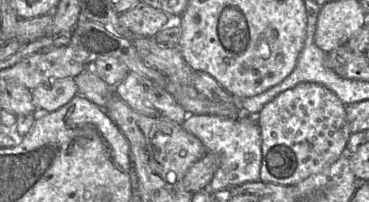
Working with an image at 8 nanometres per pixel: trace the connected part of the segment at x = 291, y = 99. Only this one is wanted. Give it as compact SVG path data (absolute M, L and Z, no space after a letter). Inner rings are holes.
M299 83L268 102L255 116L262 140L262 163L260 180L265 183L291 186L307 177L320 173L331 166L341 156L347 155L349 130L346 106L338 96L327 87L314 83Z

